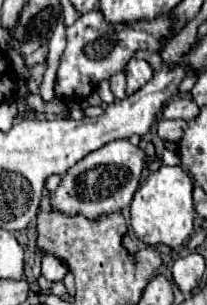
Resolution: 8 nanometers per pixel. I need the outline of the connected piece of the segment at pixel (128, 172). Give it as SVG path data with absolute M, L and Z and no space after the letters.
M111 141L111 145L103 145L103 149L89 153L83 161L77 161L71 169L67 169L61 183L51 193L51 207L69 217L81 213L93 221L103 215L127 209L133 193L139 187L143 157L145 153L129 141Z

